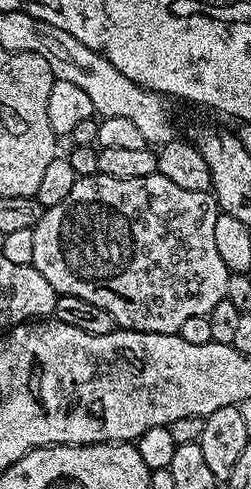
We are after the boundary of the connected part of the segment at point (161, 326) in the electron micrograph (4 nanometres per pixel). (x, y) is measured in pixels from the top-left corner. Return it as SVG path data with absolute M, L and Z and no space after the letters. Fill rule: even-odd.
M158 173L149 177L132 177L130 181L121 181L121 177L105 177L104 175L84 175L76 178L73 190L64 197L58 205L46 208L41 221L33 231L33 261L31 266L38 269L41 277L53 285L56 296L72 295L81 297L81 301L90 301L93 305L105 309L109 317L113 317L116 328L124 331L144 331L145 333L161 333L174 335L181 329L183 322L189 317L201 317L209 314L213 305L227 297L225 284L229 281L232 272L228 271L225 261L217 253L217 240L213 234L217 226L217 217L220 215L219 203L211 191L194 191L180 189L169 181L169 177Z

